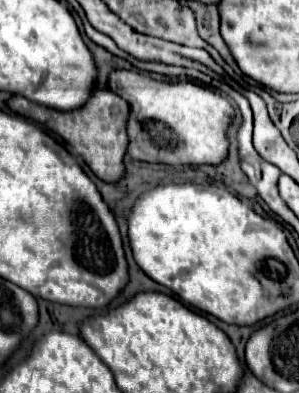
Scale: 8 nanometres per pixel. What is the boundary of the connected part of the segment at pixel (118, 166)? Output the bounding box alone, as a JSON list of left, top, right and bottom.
[49,88,129,182]

